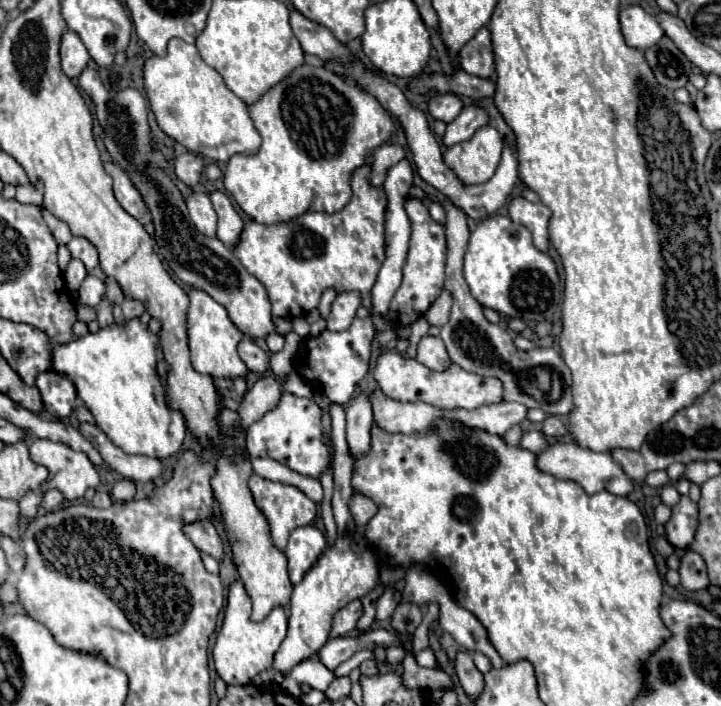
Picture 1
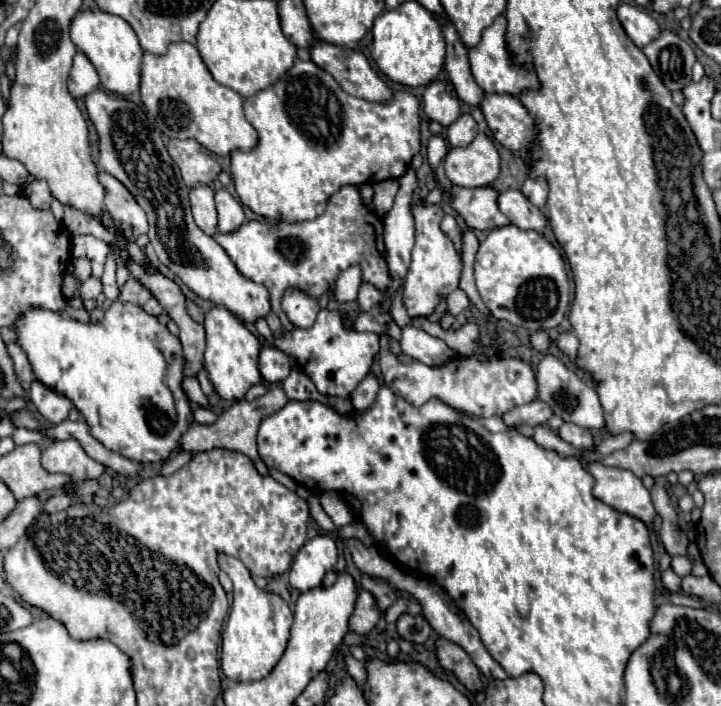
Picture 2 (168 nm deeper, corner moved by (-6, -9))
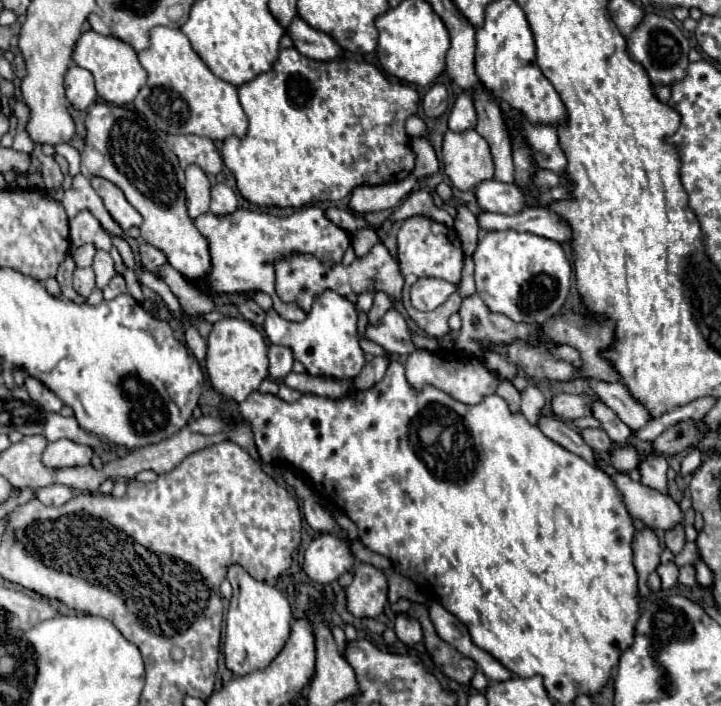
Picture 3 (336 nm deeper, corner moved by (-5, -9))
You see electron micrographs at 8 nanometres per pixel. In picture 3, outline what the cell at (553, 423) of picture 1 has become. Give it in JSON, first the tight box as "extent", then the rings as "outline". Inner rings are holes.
{"extent":[579,429,609,453],"outline":[[[581,429],[579,435],[585,439],[589,447],[593,447],[597,453],[607,453],[609,451],[609,437],[603,429]]]}

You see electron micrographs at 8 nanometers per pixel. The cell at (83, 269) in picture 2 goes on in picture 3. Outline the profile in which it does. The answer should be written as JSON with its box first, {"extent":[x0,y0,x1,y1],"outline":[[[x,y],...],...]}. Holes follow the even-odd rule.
{"extent":[71,245,95,267],"outline":[[[81,245],[71,253],[73,261],[77,267],[91,267],[93,257],[95,257],[95,247],[93,245]]]}

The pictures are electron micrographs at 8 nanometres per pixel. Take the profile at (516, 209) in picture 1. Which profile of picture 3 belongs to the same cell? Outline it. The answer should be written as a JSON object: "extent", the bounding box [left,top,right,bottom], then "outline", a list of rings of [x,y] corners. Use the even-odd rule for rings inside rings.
{"extent":[477,179,525,215],"outline":[[[489,179],[477,185],[477,203],[485,211],[517,215],[525,209],[525,195],[515,183]]]}

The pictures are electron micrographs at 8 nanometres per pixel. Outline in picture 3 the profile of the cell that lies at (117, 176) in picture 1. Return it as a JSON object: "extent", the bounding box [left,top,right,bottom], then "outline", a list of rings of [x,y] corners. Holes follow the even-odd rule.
{"extent":[91,177,141,231],"outline":[[[91,177],[91,187],[99,193],[105,203],[105,209],[125,231],[131,227],[141,227],[141,213],[133,205],[129,205],[119,187],[101,177]]]}

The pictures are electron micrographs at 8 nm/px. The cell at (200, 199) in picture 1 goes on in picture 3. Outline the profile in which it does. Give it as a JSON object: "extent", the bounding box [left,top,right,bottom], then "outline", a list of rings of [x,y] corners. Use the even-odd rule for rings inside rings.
{"extent":[185,165,211,221],"outline":[[[197,165],[187,167],[185,175],[187,175],[187,183],[185,183],[187,209],[189,209],[189,217],[195,221],[197,215],[203,215],[203,213],[209,211],[211,181]]]}

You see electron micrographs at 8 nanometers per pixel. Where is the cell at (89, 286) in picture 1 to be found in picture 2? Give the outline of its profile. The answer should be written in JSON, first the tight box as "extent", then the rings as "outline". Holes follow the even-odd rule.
{"extent":[80,277,102,299],"outline":[[[88,277],[86,281],[82,281],[80,285],[80,297],[82,299],[98,299],[98,295],[102,293],[102,283],[96,277]]]}

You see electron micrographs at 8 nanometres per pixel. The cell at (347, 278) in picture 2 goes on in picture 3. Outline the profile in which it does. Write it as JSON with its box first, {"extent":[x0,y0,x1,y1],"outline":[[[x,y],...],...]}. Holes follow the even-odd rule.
{"extent":[353,229,377,257],"outline":[[[361,229],[355,233],[355,241],[353,241],[353,249],[357,257],[365,257],[369,253],[369,249],[377,243],[377,233],[375,229]]]}

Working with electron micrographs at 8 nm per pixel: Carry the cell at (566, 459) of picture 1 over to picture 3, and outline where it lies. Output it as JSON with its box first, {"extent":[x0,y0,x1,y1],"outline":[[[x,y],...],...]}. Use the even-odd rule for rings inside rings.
{"extent":[611,473,683,531],"outline":[[[615,473],[611,479],[619,489],[629,515],[643,521],[649,529],[667,531],[683,521],[679,505],[669,495],[645,487],[641,481],[633,481],[627,473]]]}

